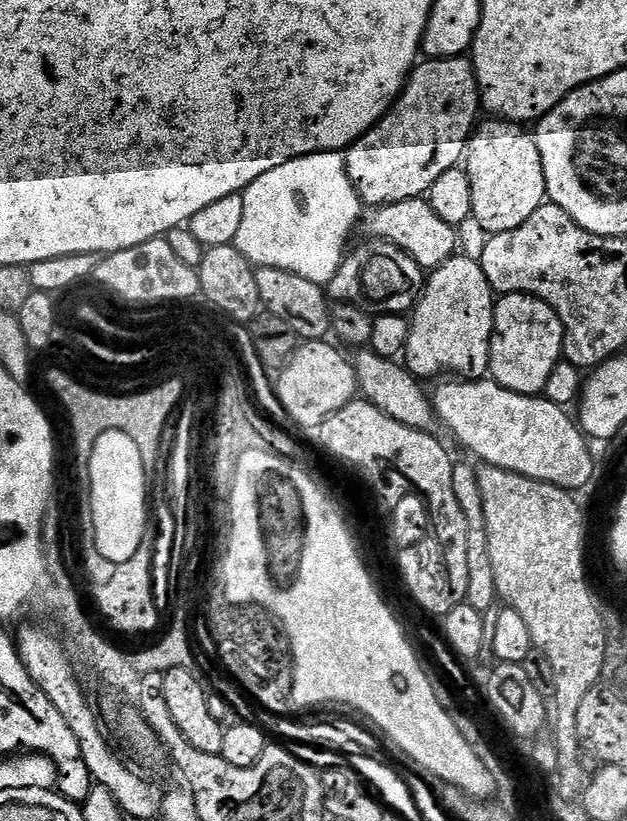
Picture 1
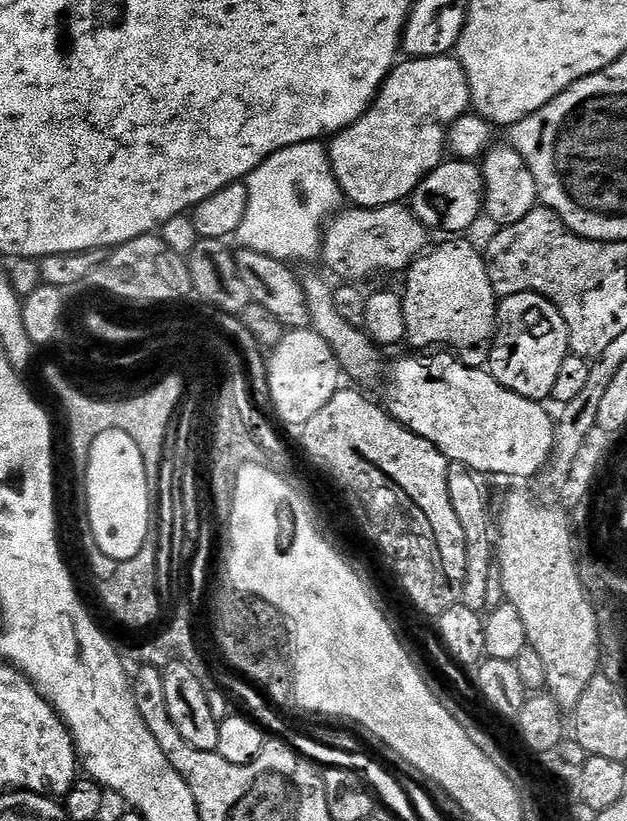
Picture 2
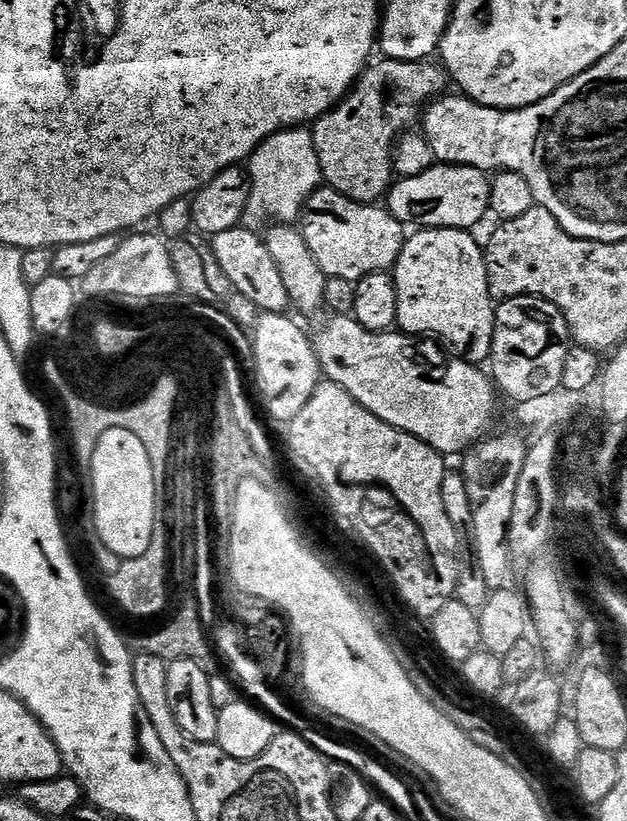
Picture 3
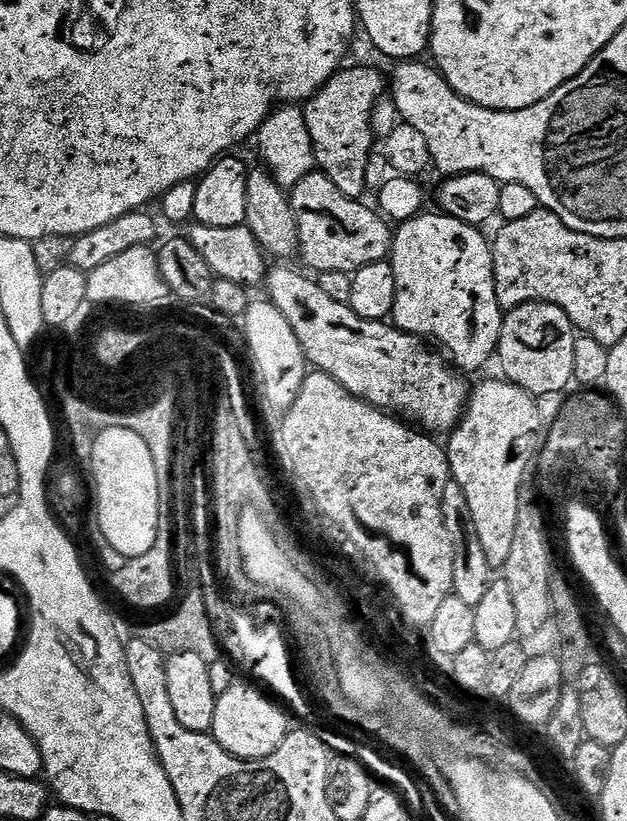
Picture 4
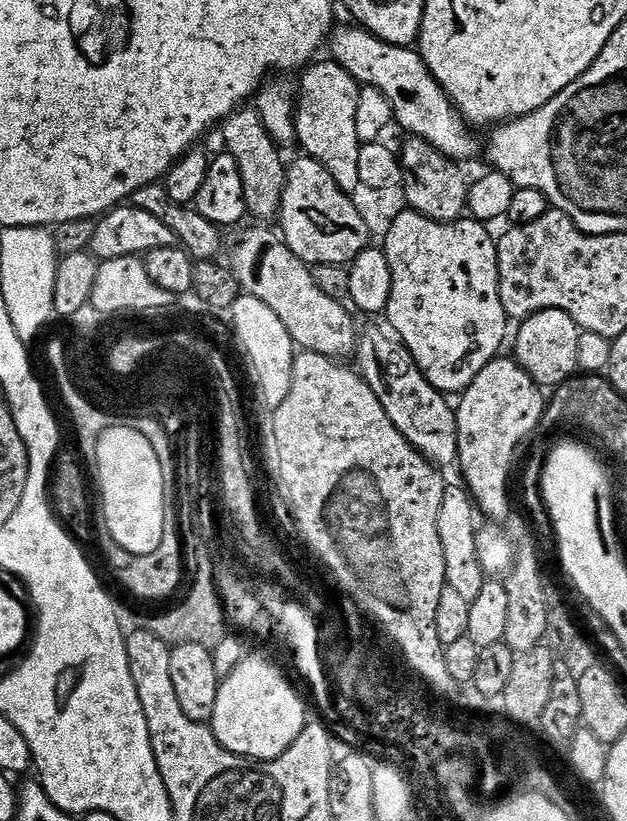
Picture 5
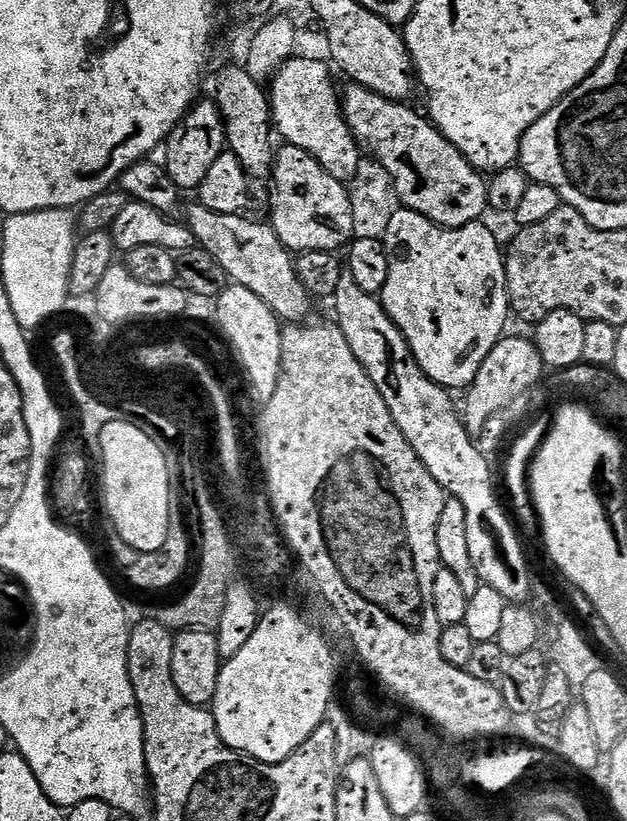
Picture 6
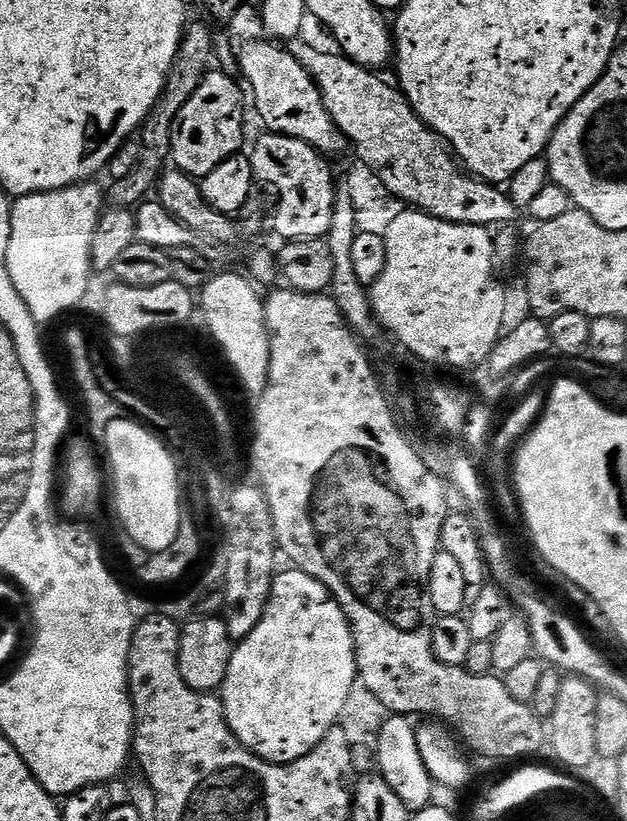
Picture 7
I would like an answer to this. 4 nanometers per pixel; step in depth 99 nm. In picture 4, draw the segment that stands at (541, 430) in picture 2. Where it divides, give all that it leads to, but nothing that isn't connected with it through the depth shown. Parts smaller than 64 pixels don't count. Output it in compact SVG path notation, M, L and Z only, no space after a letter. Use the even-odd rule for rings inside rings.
M276 262L269 267L266 277L266 289L268 288L266 296L282 314L282 318L290 322L309 365L313 369L330 374L342 387L350 390L352 396L365 400L367 404L391 410L409 421L417 420L412 422L429 433L451 433L463 419L468 405L470 384L464 381L467 379L451 367L444 368L443 362L438 357L424 352L423 346L420 345L423 344L421 337L401 332L399 328L383 320L358 318L358 314L354 314L354 310L348 305L339 304L334 302L334 298L329 298L315 279L307 280L302 273L295 272L288 264L291 263Z

